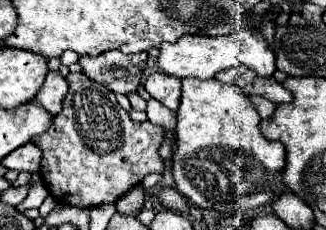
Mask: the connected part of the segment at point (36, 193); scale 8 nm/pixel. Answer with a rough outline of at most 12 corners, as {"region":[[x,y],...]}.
{"region":[[32,184],[28,196],[18,206],[40,208],[46,200],[48,190],[44,184]]}

